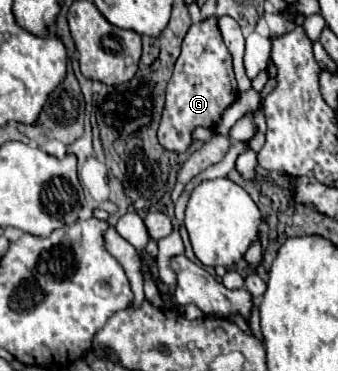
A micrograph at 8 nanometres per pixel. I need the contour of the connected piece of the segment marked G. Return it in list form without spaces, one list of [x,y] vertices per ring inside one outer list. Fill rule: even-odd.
[[[207,17],[197,25],[191,25],[181,47],[181,55],[175,61],[173,75],[167,83],[167,101],[159,125],[159,143],[175,153],[187,151],[191,145],[191,131],[195,127],[215,127],[223,111],[237,99],[237,81],[231,65],[229,49],[223,43],[217,27],[217,17]]]

